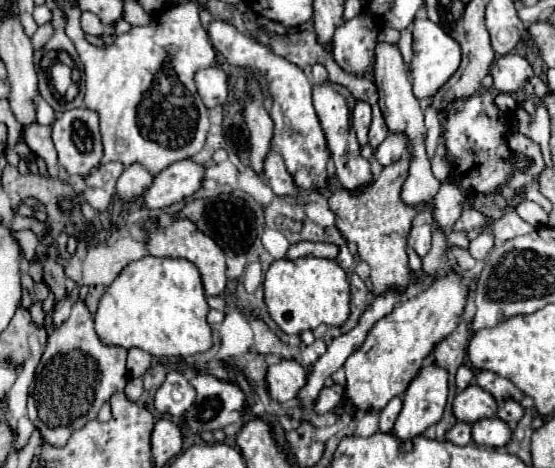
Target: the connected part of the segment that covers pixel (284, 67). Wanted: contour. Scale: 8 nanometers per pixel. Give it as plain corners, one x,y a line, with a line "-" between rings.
214,19
208,25
208,35
218,53
222,53
230,65
244,67
248,71
254,71
264,77
268,83
270,95
274,97
274,107
270,111
270,117
274,121
274,137
272,147
282,155
288,173
294,177
294,185
300,191
316,191
324,189
328,193
328,159
330,153
326,149
326,137
320,127
318,115
312,105
312,83
308,75
288,63
284,57
274,55
266,45
252,41
250,37
236,31
236,27
228,25
226,21

